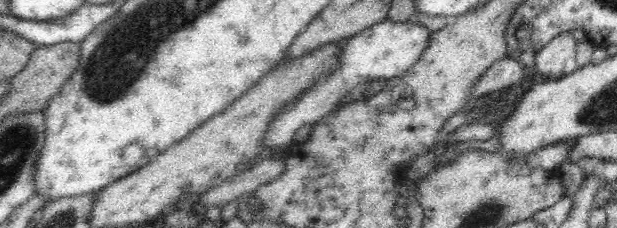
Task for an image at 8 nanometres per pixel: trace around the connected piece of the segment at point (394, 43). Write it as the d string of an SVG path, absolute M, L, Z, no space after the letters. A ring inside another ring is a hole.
M386 19L346 39L342 44L342 49L338 51L338 67L330 71L328 75L316 79L298 97L290 99L292 103L286 103L282 109L276 111L272 121L268 121L268 127L262 137L262 149L274 151L274 149L284 149L289 146L300 127L308 123L313 124L334 110L339 101L350 93L354 86L366 83L370 79L376 79L376 77L392 79L408 71L418 61L420 53L426 49L430 34L428 28L415 24L412 20L396 22Z

